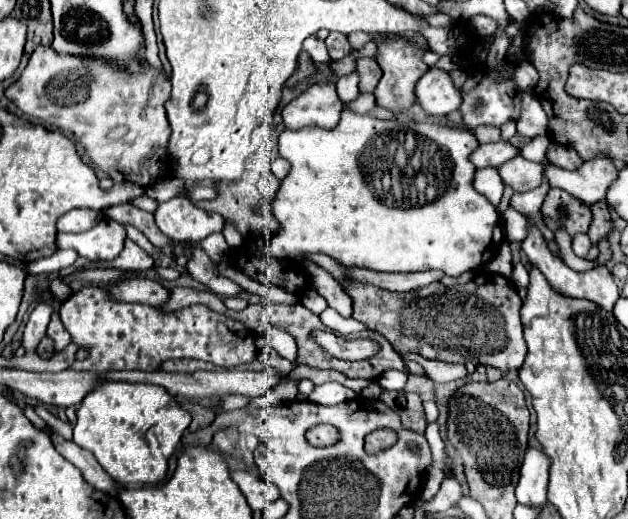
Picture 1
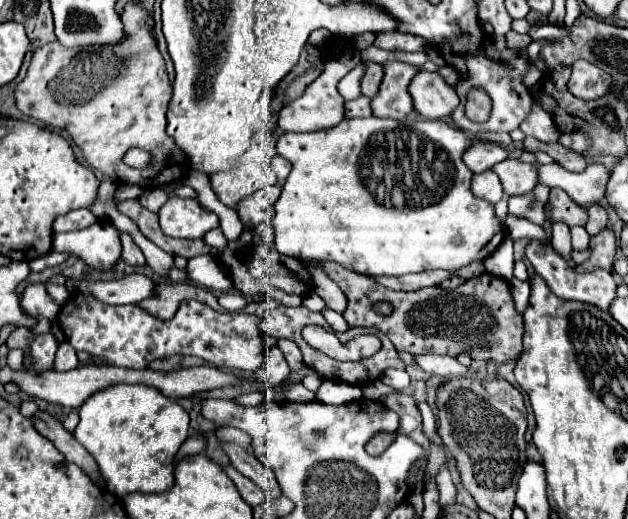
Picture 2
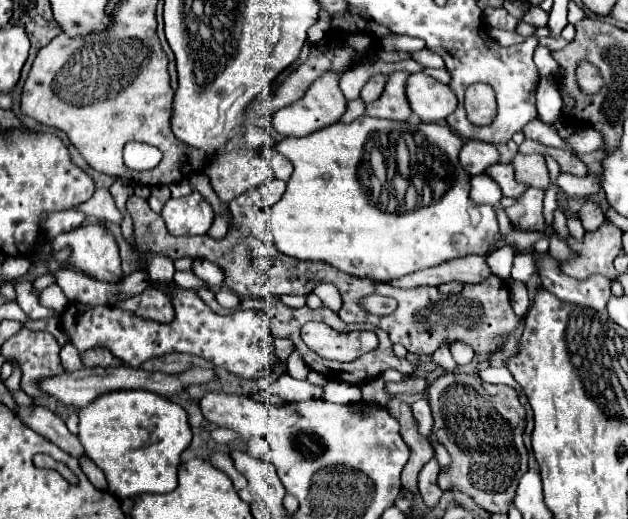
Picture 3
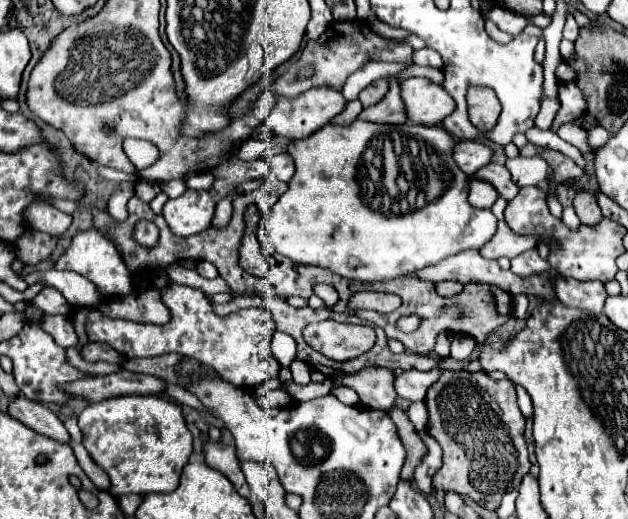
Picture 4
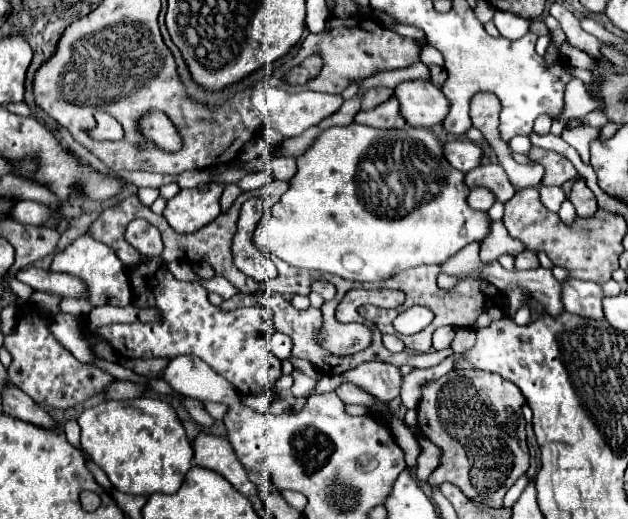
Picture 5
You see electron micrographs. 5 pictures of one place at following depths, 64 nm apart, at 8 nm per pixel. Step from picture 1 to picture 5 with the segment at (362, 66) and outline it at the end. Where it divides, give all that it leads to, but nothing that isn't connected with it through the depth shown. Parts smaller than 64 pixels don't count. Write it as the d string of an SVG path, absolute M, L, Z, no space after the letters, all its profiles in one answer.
M374 88L374 90L368 90L364 96L362 96L362 110L372 110L380 104L384 104L386 100L392 98L392 90L390 88Z

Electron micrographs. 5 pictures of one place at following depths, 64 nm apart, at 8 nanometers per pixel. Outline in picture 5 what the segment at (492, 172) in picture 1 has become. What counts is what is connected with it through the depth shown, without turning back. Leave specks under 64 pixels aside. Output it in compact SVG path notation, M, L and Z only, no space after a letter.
M470 190L467 203L474 210L487 212L494 204L494 196L488 190Z

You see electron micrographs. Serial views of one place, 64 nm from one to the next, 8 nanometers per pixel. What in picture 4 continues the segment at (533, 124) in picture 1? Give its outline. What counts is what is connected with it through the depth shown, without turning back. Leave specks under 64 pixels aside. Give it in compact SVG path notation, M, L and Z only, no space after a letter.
M532 128L532 130L528 130L526 132L526 138L528 138L528 142L532 142L532 144L536 144L536 146L542 146L542 148L550 148L550 150L556 150L556 152L562 152L562 154L566 154L568 158L572 158L582 170L586 170L586 160L582 158L582 154L580 154L580 150L578 148L574 148L572 144L568 144L568 142L564 142L558 134L554 134L552 130L538 130L538 128Z

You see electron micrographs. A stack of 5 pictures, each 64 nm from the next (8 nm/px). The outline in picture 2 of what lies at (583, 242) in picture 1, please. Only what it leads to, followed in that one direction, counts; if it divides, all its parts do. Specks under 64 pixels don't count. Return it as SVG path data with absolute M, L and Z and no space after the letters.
M572 226L572 248L577 251L584 251L588 249L590 236L582 226Z

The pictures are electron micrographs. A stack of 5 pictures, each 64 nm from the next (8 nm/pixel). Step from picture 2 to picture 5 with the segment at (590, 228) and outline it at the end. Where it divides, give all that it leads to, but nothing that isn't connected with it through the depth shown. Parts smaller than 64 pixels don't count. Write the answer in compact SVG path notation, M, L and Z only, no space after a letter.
M580 178L580 180L576 180L576 182L572 184L570 202L572 202L574 208L576 208L576 214L582 216L582 218L588 218L588 216L592 216L592 214L598 210L596 196L594 196L592 190L586 186L584 178Z

